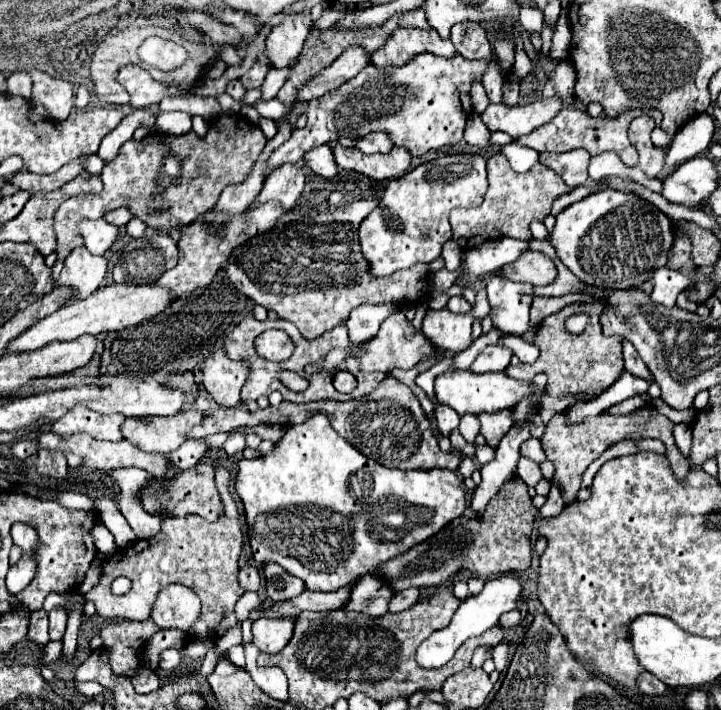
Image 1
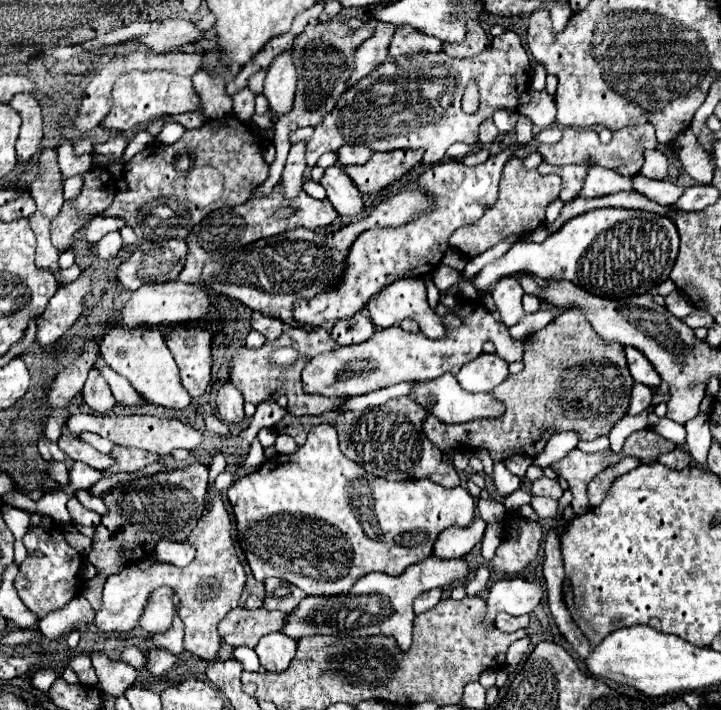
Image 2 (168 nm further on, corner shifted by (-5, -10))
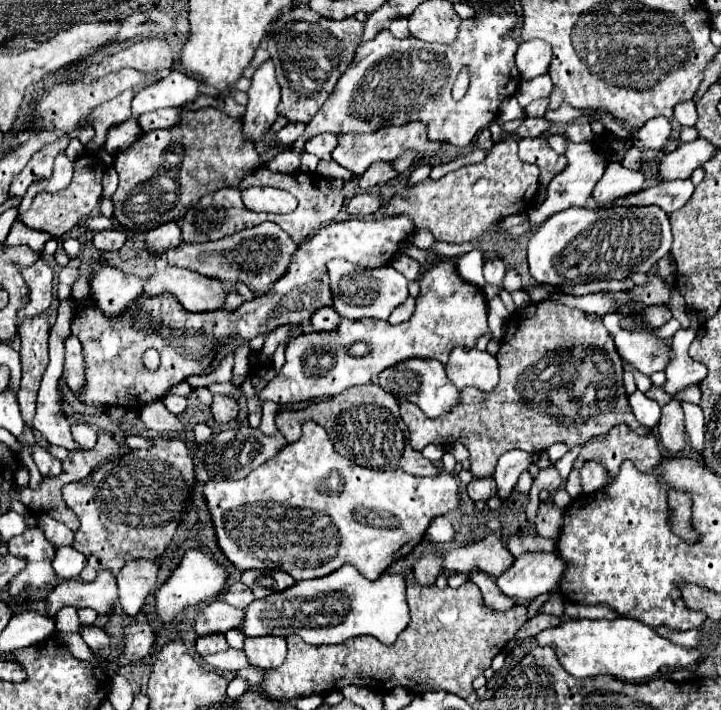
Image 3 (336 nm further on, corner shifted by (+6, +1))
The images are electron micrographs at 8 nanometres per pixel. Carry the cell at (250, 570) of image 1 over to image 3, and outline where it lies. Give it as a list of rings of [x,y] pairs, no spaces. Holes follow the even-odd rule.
[[[235,583],[229,587],[229,591],[225,593],[225,601],[233,607],[241,607],[245,609],[245,605],[251,605],[255,601],[253,593],[243,585],[243,583]]]

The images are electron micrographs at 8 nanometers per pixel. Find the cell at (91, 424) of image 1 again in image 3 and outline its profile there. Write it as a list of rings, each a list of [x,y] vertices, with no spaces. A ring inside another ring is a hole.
[[[71,425],[71,433],[83,449],[91,449],[97,441],[97,431],[93,431],[89,425]]]

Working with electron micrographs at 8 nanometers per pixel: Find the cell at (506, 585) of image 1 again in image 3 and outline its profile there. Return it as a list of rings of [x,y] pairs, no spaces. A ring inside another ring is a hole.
[[[525,553],[495,577],[495,583],[503,595],[517,601],[531,601],[555,589],[563,569],[565,561],[557,553]]]

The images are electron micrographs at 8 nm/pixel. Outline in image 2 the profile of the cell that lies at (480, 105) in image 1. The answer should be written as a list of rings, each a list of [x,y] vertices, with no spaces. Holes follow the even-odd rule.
[[[486,120],[482,126],[480,126],[480,144],[490,144],[494,142],[498,136],[498,130],[496,126],[492,124],[492,120]]]

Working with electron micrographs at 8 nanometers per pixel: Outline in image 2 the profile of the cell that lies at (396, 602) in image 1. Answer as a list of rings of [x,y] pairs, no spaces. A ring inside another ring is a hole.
[[[442,588],[422,592],[422,594],[414,600],[414,612],[420,614],[420,612],[426,612],[426,610],[434,608],[434,606],[440,602],[440,596],[442,596]]]

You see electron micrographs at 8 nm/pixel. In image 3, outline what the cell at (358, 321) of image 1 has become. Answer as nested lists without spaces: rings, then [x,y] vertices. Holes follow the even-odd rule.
[[[321,307],[311,317],[313,331],[333,331],[333,329],[337,329],[339,323],[341,323],[341,317],[339,317],[339,313],[333,307]]]

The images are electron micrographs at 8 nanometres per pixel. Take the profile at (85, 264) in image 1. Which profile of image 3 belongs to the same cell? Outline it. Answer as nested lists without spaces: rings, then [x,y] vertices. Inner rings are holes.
[[[49,311],[37,315],[37,317],[27,317],[19,325],[19,337],[21,337],[21,365],[23,365],[23,379],[21,379],[21,389],[19,389],[19,405],[21,405],[21,415],[27,427],[33,425],[35,417],[35,401],[37,401],[37,391],[41,377],[47,369],[47,339],[49,339]]]

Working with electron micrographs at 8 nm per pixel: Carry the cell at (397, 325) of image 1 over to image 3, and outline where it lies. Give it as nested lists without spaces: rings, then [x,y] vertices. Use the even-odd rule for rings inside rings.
[[[439,261],[423,273],[421,293],[417,297],[417,311],[413,313],[413,317],[409,321],[399,323],[399,325],[389,325],[387,321],[377,321],[377,319],[359,319],[359,321],[343,319],[337,331],[299,335],[293,341],[289,341],[289,345],[285,349],[287,361],[285,361],[281,373],[273,381],[269,381],[259,391],[257,397],[259,397],[259,403],[275,401],[279,405],[329,399],[349,387],[369,383],[375,375],[379,375],[387,367],[393,367],[407,359],[437,359],[441,363],[447,363],[453,347],[457,347],[457,345],[475,347],[475,341],[487,333],[489,333],[489,325],[487,325],[487,303],[485,303],[483,289],[463,281],[459,277],[453,261]]]

